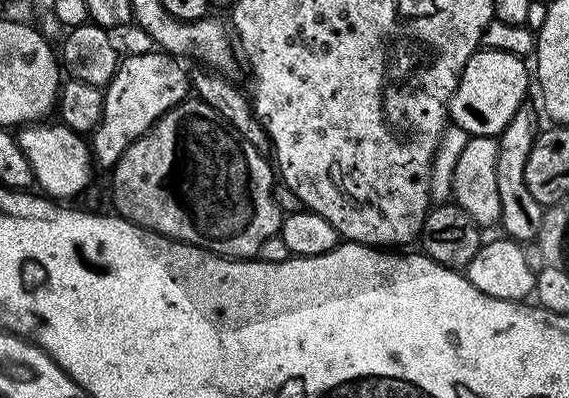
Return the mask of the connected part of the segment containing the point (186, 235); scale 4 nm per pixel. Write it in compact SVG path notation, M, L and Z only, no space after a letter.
M181 101L150 128L145 137L131 143L113 166L114 205L133 225L151 233L183 241L208 253L231 259L254 259L264 239L279 236L283 211L274 198L276 173L263 150L252 147L208 103Z

